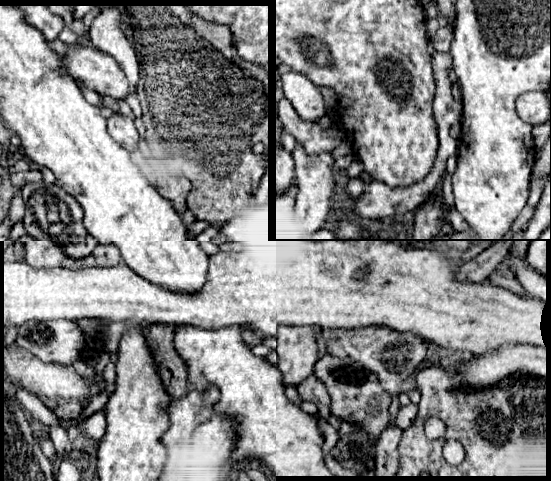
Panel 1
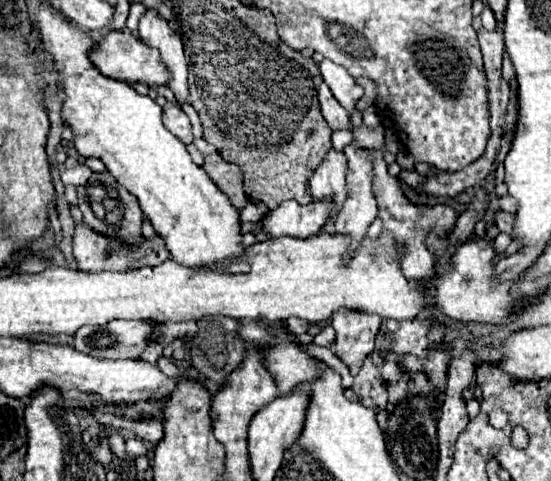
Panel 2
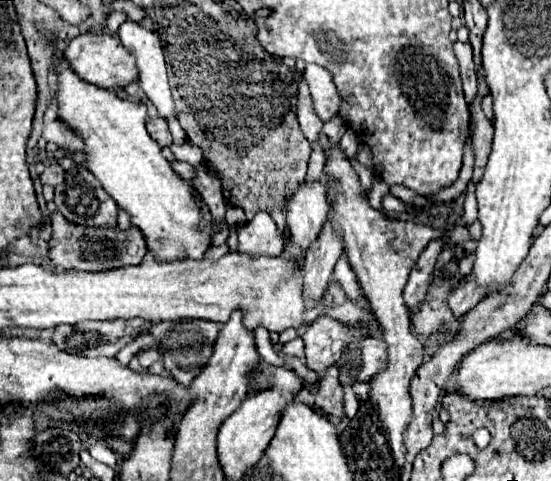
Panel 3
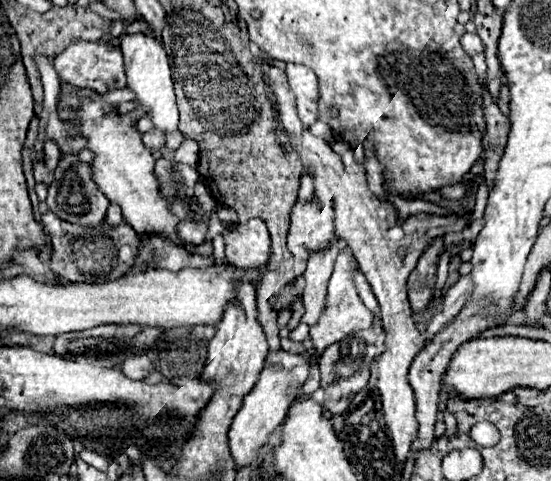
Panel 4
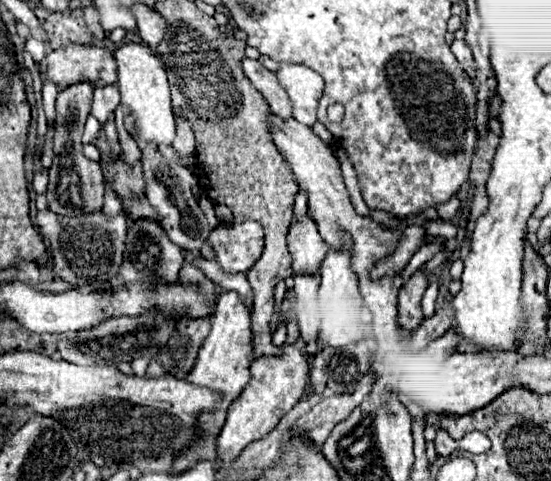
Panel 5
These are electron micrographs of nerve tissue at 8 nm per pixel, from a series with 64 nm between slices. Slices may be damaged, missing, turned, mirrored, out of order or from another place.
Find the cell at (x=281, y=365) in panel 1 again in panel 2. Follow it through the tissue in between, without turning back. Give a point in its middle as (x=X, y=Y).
(x=355, y=331)

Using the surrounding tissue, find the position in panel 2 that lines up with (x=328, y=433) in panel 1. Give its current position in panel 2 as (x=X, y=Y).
(x=388, y=430)

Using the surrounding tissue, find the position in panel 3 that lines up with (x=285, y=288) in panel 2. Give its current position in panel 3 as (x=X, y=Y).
(x=258, y=301)

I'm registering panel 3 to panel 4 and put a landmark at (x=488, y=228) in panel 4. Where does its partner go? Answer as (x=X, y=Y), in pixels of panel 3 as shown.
(x=480, y=241)

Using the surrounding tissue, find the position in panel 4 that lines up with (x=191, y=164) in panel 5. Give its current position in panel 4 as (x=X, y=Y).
(x=195, y=161)

